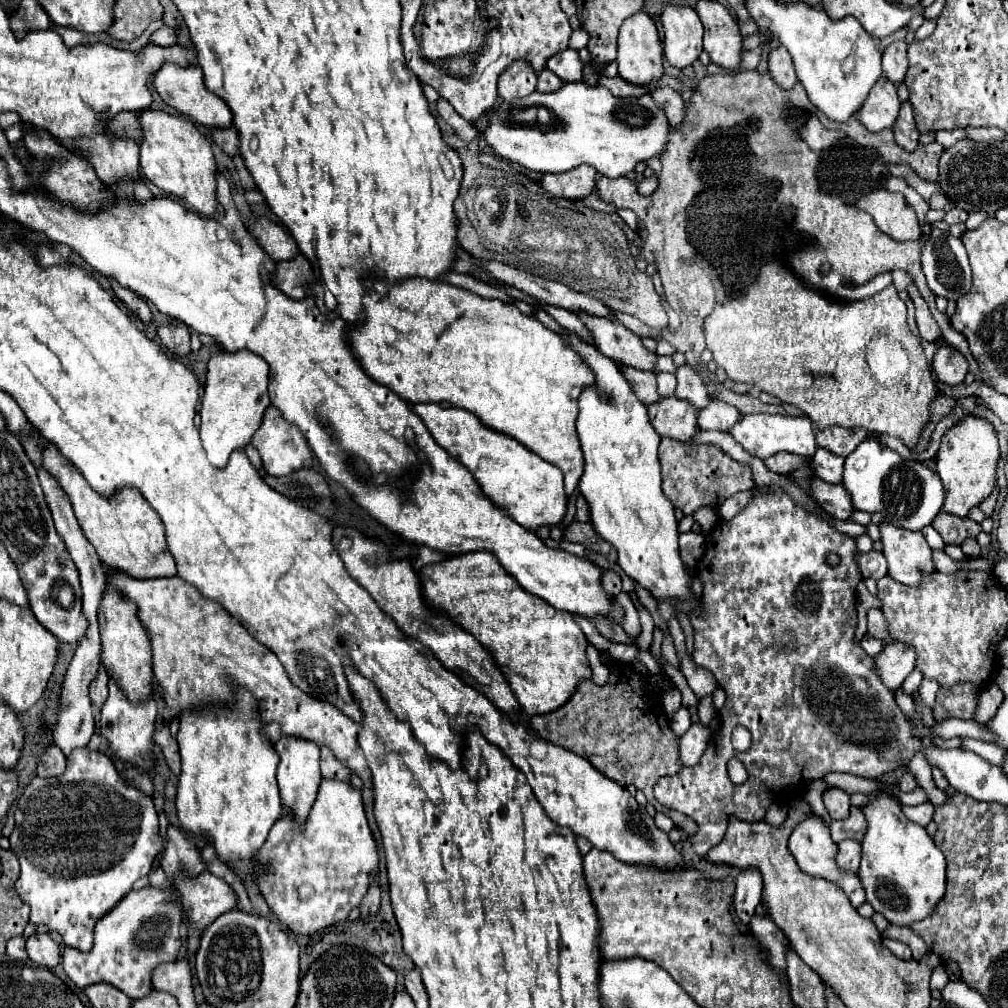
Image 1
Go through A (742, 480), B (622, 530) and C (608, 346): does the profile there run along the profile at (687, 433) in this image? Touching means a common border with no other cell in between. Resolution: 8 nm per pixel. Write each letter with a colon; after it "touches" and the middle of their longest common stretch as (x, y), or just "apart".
A: touches (675, 439)
B: touches (651, 423)
C: apart

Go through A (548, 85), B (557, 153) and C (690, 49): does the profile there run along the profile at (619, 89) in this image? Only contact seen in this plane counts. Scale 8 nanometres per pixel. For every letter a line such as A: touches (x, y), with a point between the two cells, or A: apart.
A: apart
B: touches (620, 96)
C: apart

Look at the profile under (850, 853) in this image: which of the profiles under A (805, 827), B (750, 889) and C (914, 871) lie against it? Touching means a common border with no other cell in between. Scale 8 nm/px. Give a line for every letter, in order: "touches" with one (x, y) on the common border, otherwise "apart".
A: touches (837, 863)
B: apart
C: touches (861, 857)

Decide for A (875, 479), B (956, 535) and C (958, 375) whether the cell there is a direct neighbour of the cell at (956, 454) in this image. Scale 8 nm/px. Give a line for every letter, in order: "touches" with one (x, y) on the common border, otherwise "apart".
A: touches (943, 488)
B: touches (954, 515)
C: apart

